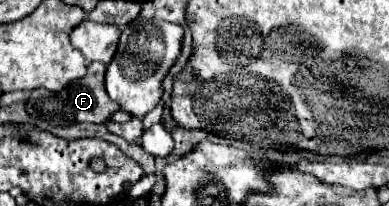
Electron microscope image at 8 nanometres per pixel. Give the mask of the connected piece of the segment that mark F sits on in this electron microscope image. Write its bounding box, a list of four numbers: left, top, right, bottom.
[26,63,120,127]

